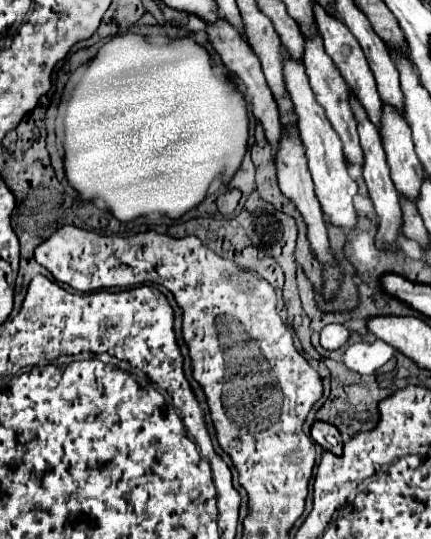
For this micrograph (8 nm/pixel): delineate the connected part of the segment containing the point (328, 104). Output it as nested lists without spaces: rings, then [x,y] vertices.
[[[319,35],[307,39],[303,63],[305,63],[305,69],[309,73],[309,83],[311,83],[311,89],[313,89],[315,97],[317,97],[317,103],[325,109],[325,115],[329,117],[329,123],[333,125],[335,133],[341,137],[341,141],[345,145],[347,163],[349,165],[363,165],[363,149],[361,149],[359,135],[357,135],[357,121],[353,117],[353,109],[349,107],[349,87],[345,85],[341,73],[337,73],[337,67],[333,65],[331,57],[325,53],[323,39]]]

